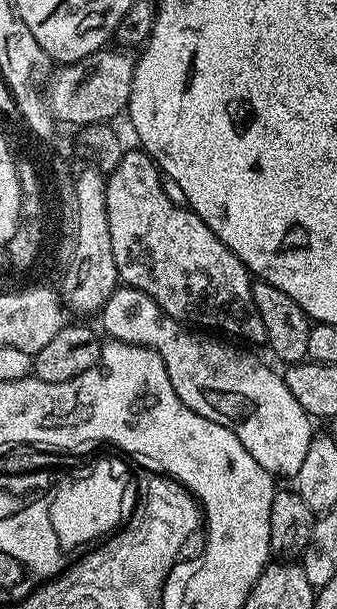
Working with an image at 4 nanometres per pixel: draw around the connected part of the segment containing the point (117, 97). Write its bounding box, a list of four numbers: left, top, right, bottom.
[44,49,135,129]

